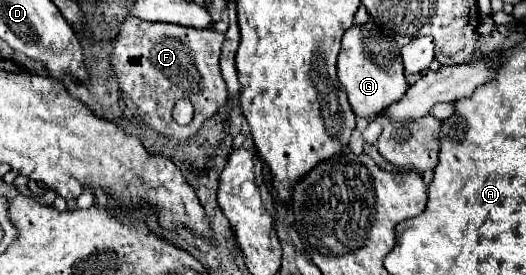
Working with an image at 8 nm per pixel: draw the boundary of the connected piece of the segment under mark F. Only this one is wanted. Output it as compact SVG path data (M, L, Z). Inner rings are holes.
M127 17L113 41L109 63L121 91L133 101L147 125L165 137L187 141L197 135L203 121L221 109L229 97L219 69L221 45L223 33L213 27L195 29L175 23L151 23L137 17ZM183 97L191 97L195 107L195 119L185 127L175 123L171 117L175 101Z

